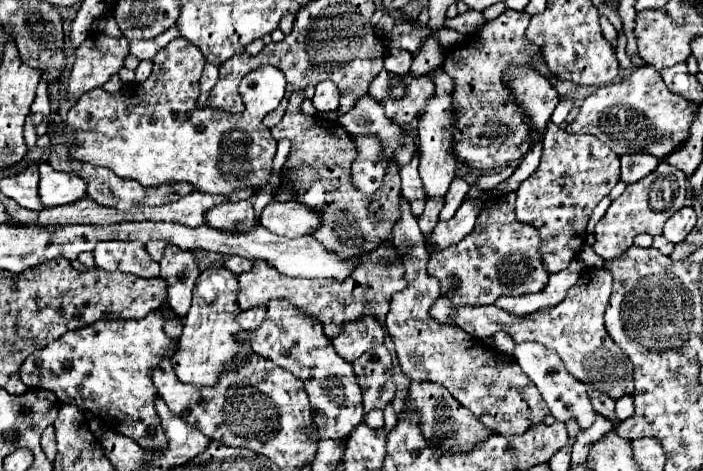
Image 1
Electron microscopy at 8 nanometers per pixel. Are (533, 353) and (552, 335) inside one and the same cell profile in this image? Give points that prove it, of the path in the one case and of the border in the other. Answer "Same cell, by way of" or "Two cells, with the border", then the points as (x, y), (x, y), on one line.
Two cells, with the border (516, 344), (537, 342), (542, 344), (542, 346), (547, 346), (550, 350), (556, 351), (568, 372), (574, 378), (587, 385)

